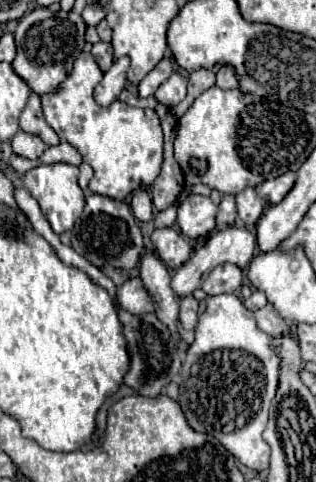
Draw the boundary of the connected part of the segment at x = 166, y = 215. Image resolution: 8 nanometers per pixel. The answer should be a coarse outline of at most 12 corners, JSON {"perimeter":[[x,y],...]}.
{"perimeter":[[177,204],[155,216],[155,228],[171,228]]}

